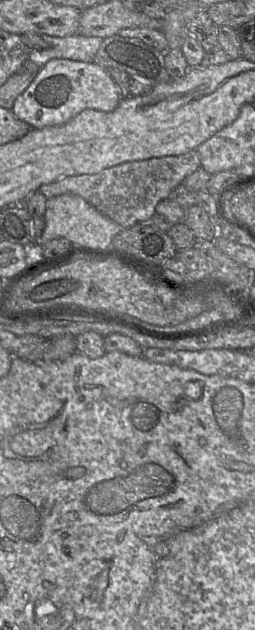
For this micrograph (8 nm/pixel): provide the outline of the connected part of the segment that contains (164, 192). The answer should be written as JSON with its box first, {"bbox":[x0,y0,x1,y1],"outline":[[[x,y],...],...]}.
{"bbox":[38,149,200,229],"outline":[[[195,149],[177,156],[124,162],[106,168],[97,174],[69,176],[53,183],[44,184],[38,191],[47,199],[63,194],[80,196],[125,229],[149,220],[156,213],[157,204],[167,199],[172,190],[200,166],[200,157]]]}

